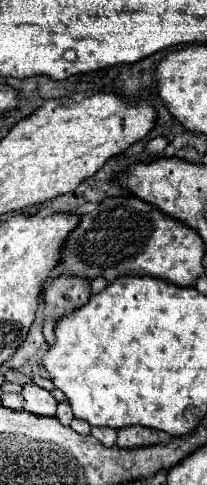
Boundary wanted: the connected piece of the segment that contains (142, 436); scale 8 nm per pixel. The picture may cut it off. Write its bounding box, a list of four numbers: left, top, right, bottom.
[117,425,171,449]

